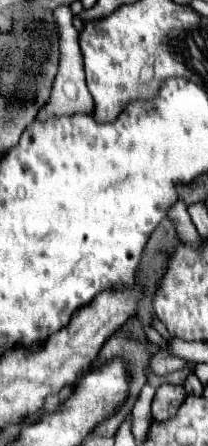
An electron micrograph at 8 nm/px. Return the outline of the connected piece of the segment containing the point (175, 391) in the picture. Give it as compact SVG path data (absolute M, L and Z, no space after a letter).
M161 384L157 388L157 394L153 398L153 420L165 420L171 416L171 412L177 408L177 404L181 404L181 400L185 400L187 392L183 386L177 384Z

